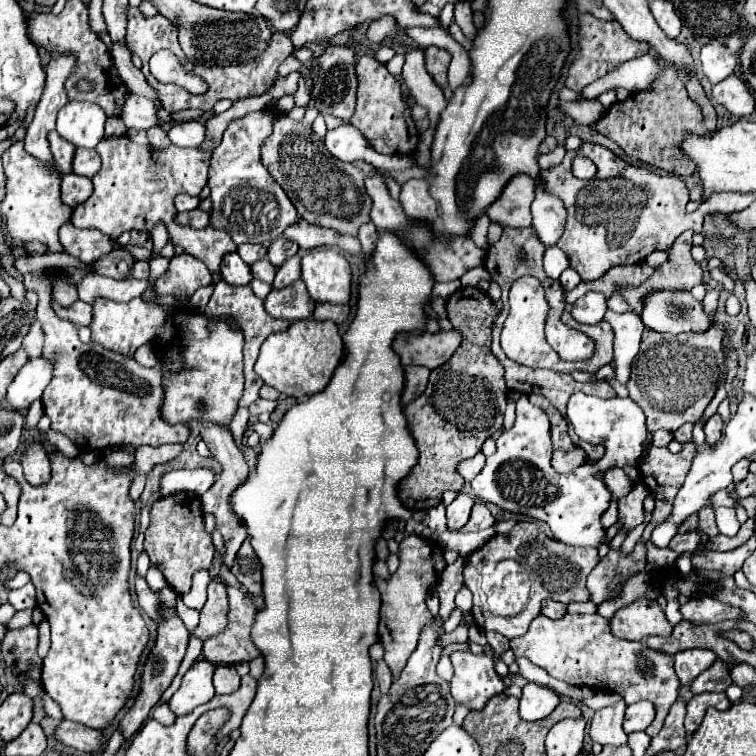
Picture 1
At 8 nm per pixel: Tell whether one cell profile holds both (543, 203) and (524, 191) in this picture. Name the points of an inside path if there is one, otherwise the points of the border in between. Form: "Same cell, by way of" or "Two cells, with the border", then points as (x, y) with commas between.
Two cells, with the border (532, 227), (531, 206), (535, 198), (535, 187), (537, 185)

